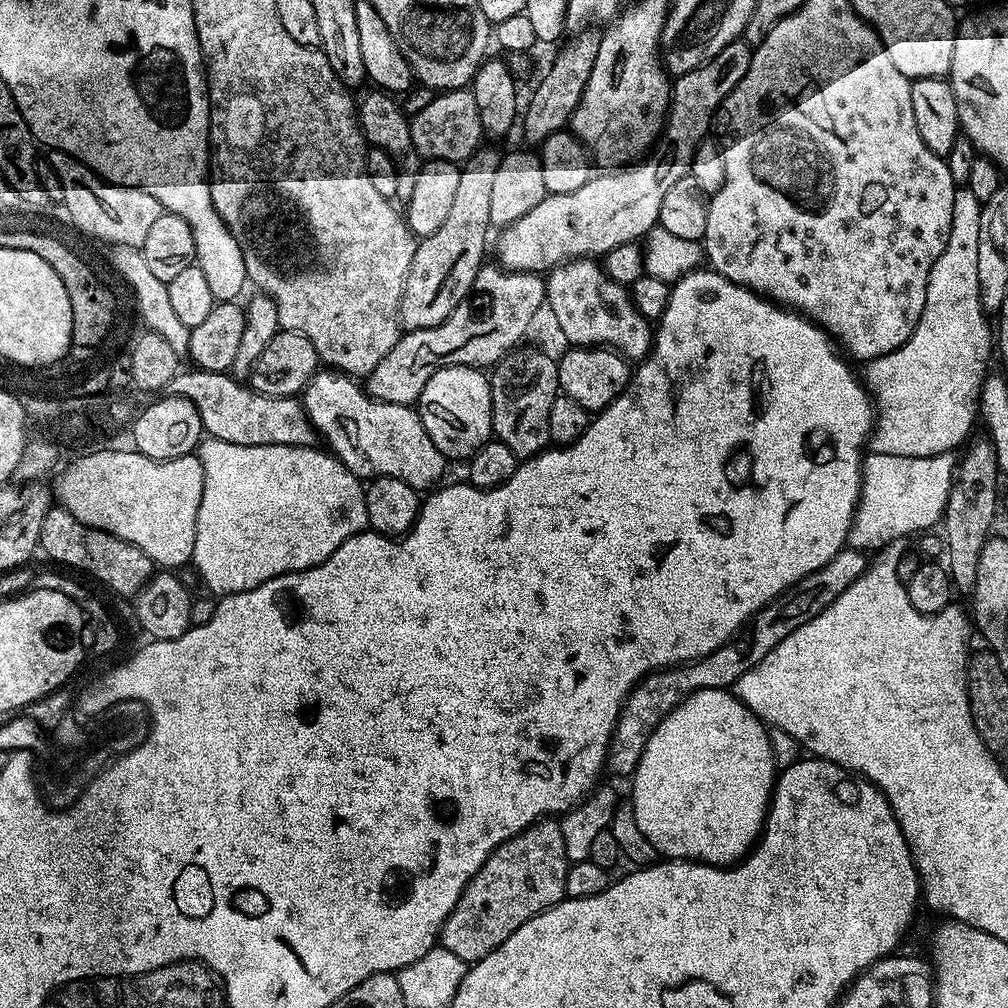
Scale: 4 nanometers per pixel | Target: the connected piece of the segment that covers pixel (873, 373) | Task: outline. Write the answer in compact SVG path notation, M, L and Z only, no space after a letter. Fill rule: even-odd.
M967 186L957 187L954 194L954 218L950 218L950 238L946 238L946 250L938 254L938 262L934 262L930 270L930 278L926 282L926 306L922 306L922 314L918 318L918 326L914 326L914 334L910 334L910 338L898 350L882 354L863 365L862 383L874 401L874 427L867 442L867 447L872 452L894 454L902 458L955 453L956 447L960 443L963 445L973 435L971 432L976 420L978 424L980 389L984 387L990 372L988 359L994 356L994 332L991 327L988 329L989 317L980 301L978 286L981 207L982 203L972 190Z

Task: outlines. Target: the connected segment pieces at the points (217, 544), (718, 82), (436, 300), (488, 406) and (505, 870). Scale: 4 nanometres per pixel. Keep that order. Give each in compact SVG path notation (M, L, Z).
M211 438L200 441L198 455L204 471L204 485L202 486L202 502L198 506L198 522L194 534L194 550L190 561L191 567L196 567L198 575L204 579L204 584L209 593L217 597L233 596L236 592L254 590L274 578L286 575L287 572L305 572L308 568L316 568L322 562L326 562L346 542L346 538L356 536L369 527L368 511L364 494L365 485L361 477L355 476L343 462L331 451L319 452L319 447L303 448L302 446L238 446L230 442L222 442Z
M731 40L714 58L699 64L694 70L675 77L670 88L668 115L663 129L644 159L621 169L608 170L592 176L589 181L573 192L547 194L542 202L534 206L529 213L516 219L512 224L499 231L496 244L499 265L512 272L535 272L544 274L569 260L589 257L598 258L620 246L633 243L647 237L650 229L657 227L660 221L662 201L667 191L679 178L691 173L692 159L699 144L705 143L708 127L712 124L712 115L718 112L734 86L746 74L752 61L753 49L747 40Z
M481 146L467 160L463 161L454 202L450 209L450 218L446 218L446 222L442 222L442 226L437 232L423 237L417 243L414 262L408 271L400 303L400 323L407 331L413 332L442 324L444 319L465 300L468 291L474 286L474 278L486 260L484 257L484 239L488 236L488 228L493 227L490 218L490 201L492 187L494 187L494 181L500 169L501 155L501 149Z
M450 366L438 370L422 386L418 411L426 434L438 446L445 458L452 456L463 461L470 458L493 435L492 431L492 381L481 369Z
M552 818L537 820L486 858L440 927L439 943L466 962L482 959L490 950L502 946L518 926L565 899L569 867L559 823Z

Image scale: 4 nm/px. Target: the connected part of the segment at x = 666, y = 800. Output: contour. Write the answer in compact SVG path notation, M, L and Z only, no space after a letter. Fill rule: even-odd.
M727 687L699 689L696 693L685 697L681 704L673 709L671 713L664 720L660 721L660 724L654 730L654 734L650 734L650 742L646 742L646 750L642 750L642 758L638 762L636 771L632 773L630 777L630 783L632 783L632 816L636 819L636 828L642 835L648 839L648 844L656 852L661 852L661 857L670 860L691 860L693 862L699 862L702 864L715 864L717 866L731 866L744 859L749 852L756 846L756 841L760 839L764 831L764 822L768 819L768 805L772 802L772 790L776 787L776 777L778 775L778 767L776 768L776 756L772 753L772 740L768 737L769 729L766 727L764 721L760 720L748 709L736 696L735 691L729 690Z

